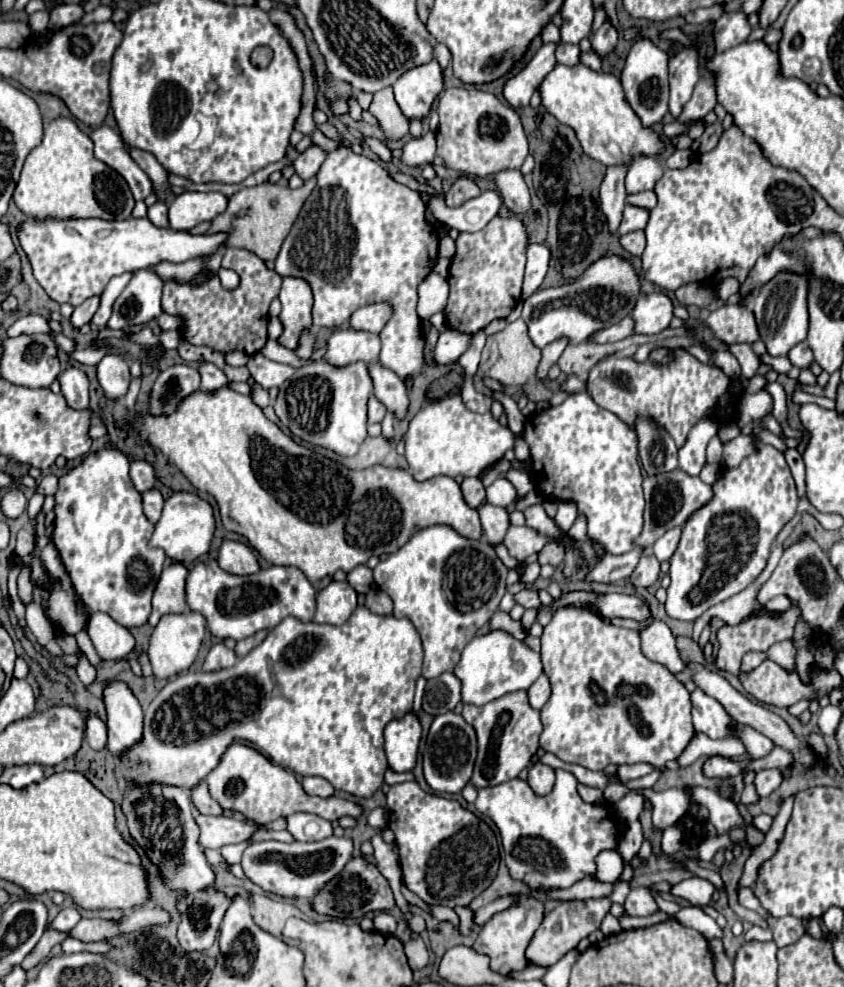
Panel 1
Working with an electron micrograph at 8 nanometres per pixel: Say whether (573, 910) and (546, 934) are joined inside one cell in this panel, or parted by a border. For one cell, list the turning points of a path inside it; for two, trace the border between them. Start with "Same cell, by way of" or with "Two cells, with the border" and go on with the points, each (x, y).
Same cell, by way of (578, 930)

